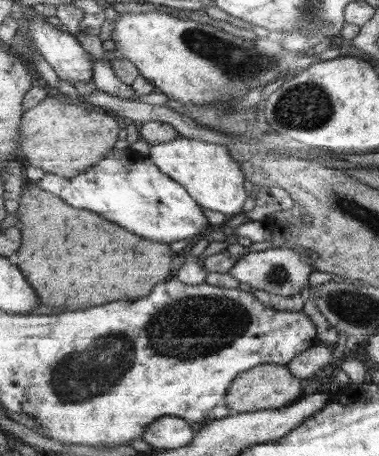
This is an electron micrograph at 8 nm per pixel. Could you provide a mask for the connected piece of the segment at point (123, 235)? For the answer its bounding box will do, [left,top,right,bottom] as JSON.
[16,181,176,307]

